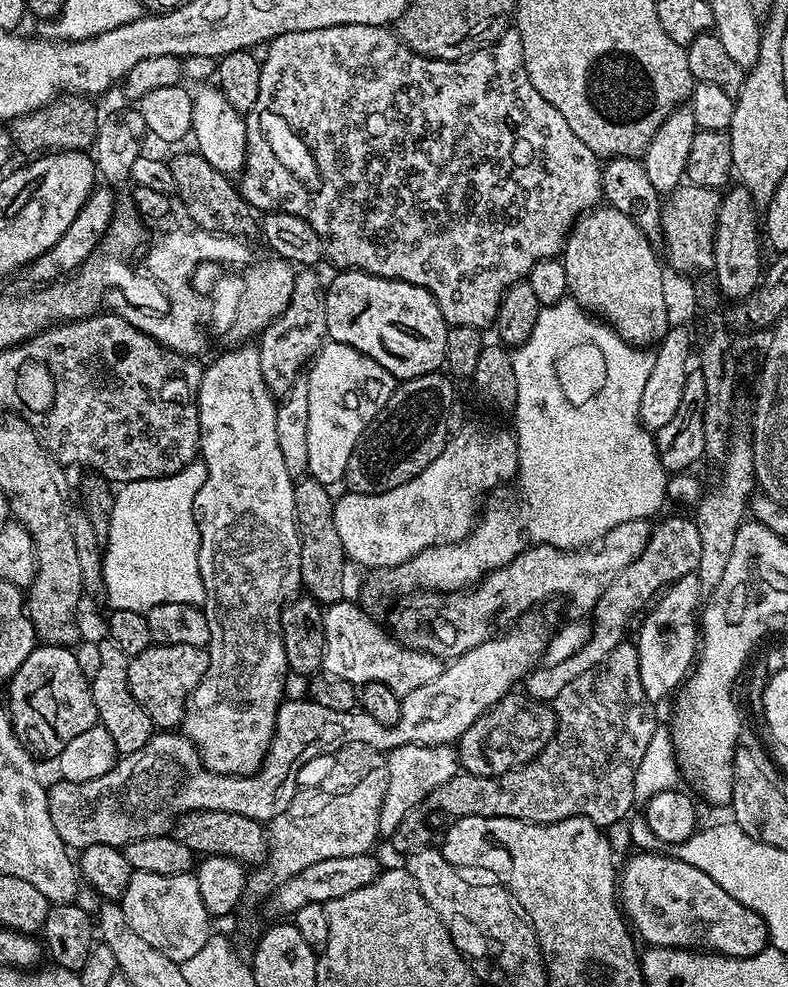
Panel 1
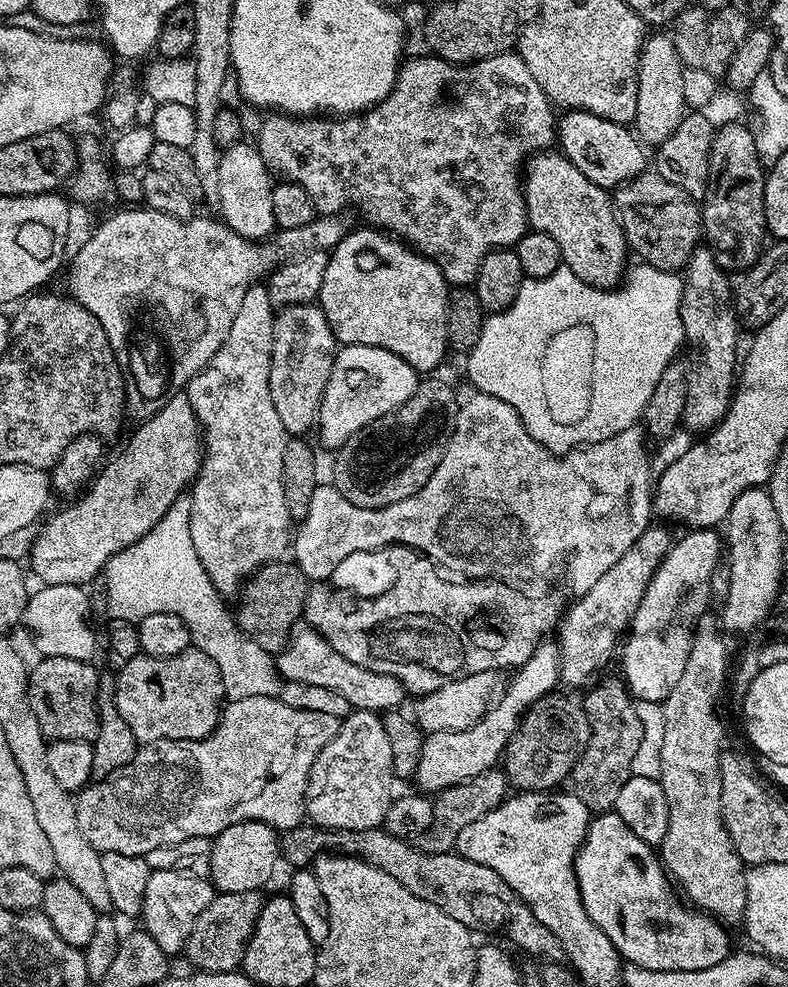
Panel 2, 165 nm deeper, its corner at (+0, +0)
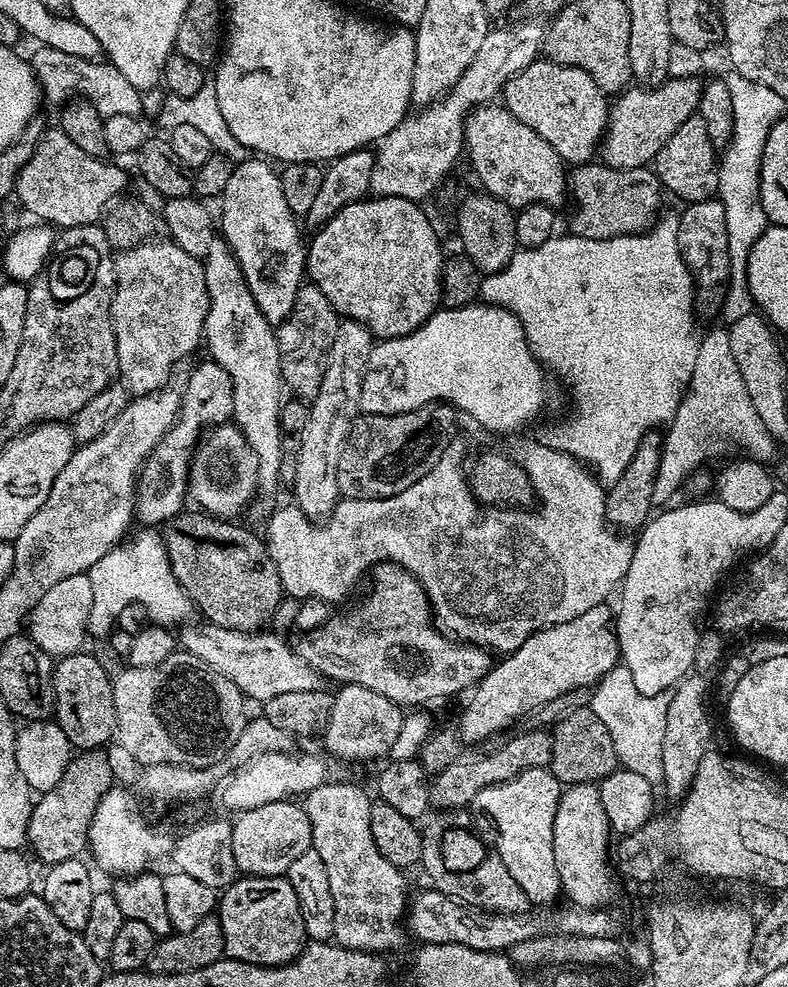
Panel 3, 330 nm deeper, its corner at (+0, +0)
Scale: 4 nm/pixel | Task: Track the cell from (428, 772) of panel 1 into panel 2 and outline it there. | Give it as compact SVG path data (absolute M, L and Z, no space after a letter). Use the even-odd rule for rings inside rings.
M541 642L525 664L511 673L494 703L486 709L480 721L469 729L457 732L433 732L423 737L424 745L414 775L417 789L437 794L444 788L474 779L488 769L495 769L503 757L507 742L515 734L524 713L544 695L551 693L561 683L559 643Z

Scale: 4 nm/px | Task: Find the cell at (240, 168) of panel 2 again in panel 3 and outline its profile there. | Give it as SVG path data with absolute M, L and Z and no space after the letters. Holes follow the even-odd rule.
M264 158L239 161L232 169L219 204L219 231L234 258L238 258L238 266L242 266L243 276L263 316L278 326L293 309L297 290L304 280L306 240L300 237L298 218L286 206L277 169Z

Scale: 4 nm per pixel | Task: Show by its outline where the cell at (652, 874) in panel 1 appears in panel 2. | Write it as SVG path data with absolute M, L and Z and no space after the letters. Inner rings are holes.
M614 810L601 811L589 819L588 833L584 843L580 846L580 851L576 854L576 877L580 887L580 897L586 906L586 914L590 914L590 918L594 918L594 922L600 927L602 934L606 934L606 938L610 938L610 942L614 942L614 946L628 964L642 966L646 970L710 970L710 966L718 966L718 962L725 960L733 951L734 945L732 945L731 938L728 937L729 929L715 916L697 910L681 899L673 881L665 872L664 865L660 862L657 849L651 844L642 842L642 838L638 838L638 834L634 834L634 830L630 830L630 826L626 826L626 822L622 822L622 818Z

